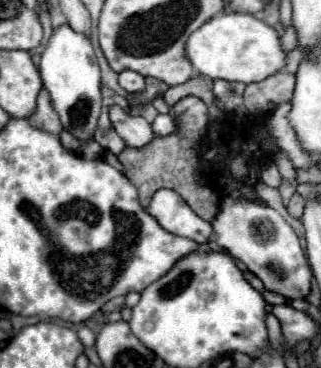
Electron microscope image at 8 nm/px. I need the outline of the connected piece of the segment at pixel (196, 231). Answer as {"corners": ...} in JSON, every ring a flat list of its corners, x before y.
{"corners":[[161,189,153,195,147,213,155,217,155,221,169,233,193,239,195,243,207,243,213,233,211,223,203,221,199,215,191,211,191,207,169,189]]}

